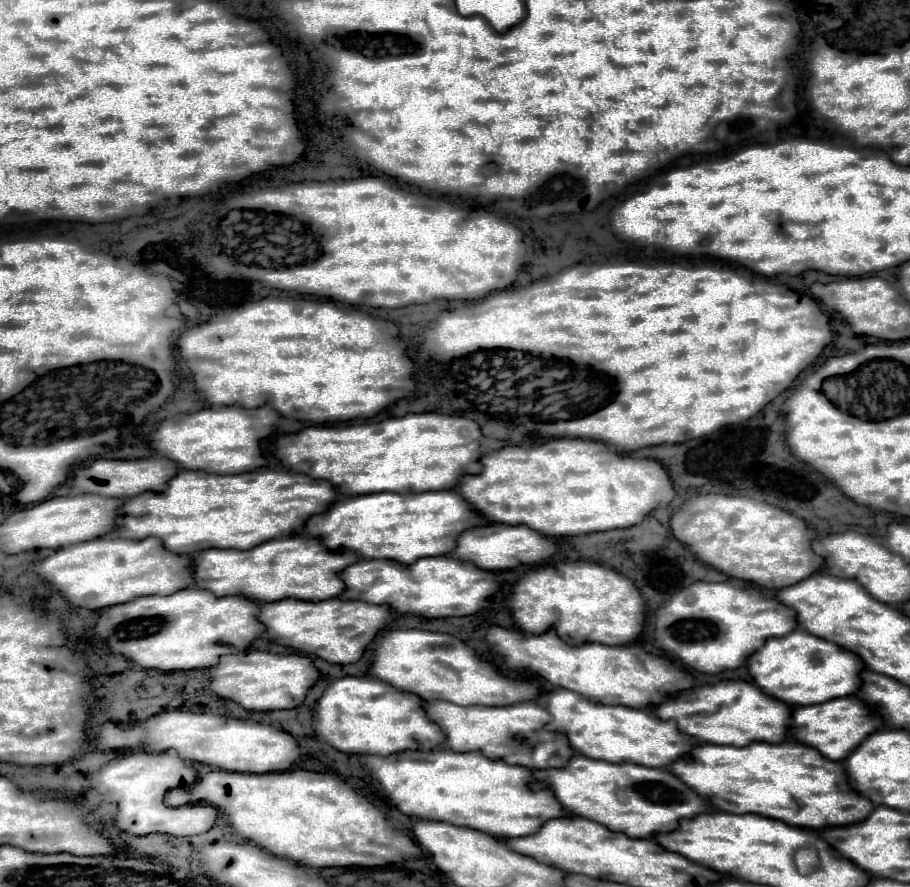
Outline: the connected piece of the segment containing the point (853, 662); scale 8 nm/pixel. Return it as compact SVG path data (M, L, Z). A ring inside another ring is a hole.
M795 629L785 637L769 639L749 657L749 673L755 683L771 697L795 707L855 695L861 689L861 669L865 669L861 657L833 645L831 641L821 641L821 637L813 637L803 629Z

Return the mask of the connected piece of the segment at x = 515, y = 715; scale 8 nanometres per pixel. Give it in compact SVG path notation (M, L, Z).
M431 701L427 703L427 715L445 731L445 745L453 751L479 751L489 759L505 761L509 765L523 765L529 769L565 767L575 755L565 737L545 729L549 713L545 713L545 707L535 701L505 707L461 707L447 701Z

